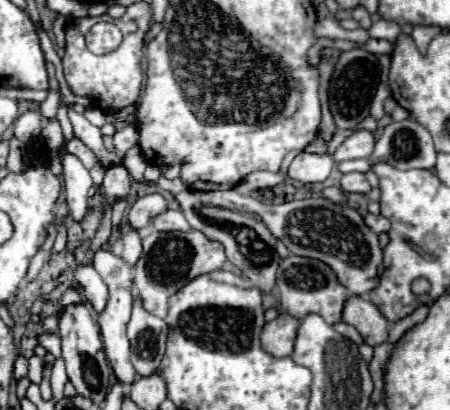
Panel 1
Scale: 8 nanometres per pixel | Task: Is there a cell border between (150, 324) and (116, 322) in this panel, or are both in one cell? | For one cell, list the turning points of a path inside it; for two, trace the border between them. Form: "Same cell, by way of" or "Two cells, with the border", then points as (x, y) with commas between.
Two cells, with the border (135, 292), (133, 294), (133, 307), (129, 323), (127, 324), (126, 335), (130, 340), (131, 362), (138, 376)

